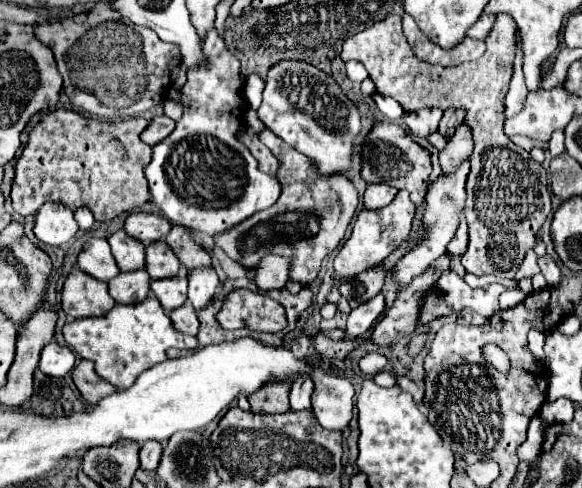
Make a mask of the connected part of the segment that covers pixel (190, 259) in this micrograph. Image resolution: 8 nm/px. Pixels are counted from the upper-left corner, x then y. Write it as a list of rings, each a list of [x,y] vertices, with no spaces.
[[[173,225],[169,235],[165,237],[169,247],[175,251],[179,261],[183,263],[183,269],[189,271],[191,267],[209,267],[211,257],[199,243],[193,241],[193,237],[179,225]]]

